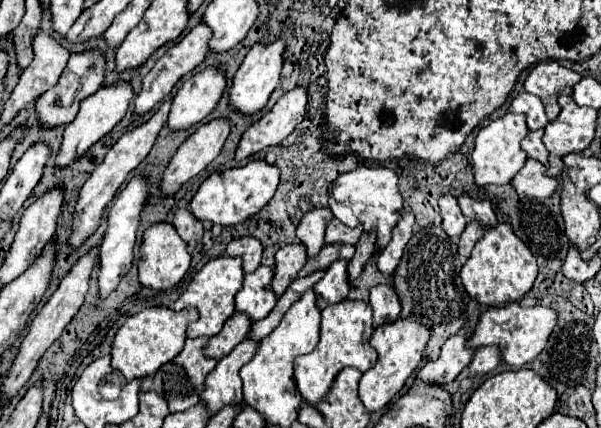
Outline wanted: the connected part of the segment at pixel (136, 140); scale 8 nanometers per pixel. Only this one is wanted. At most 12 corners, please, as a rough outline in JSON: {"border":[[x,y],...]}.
{"border":[[170,99],[124,133],[78,193],[74,251],[100,225],[126,175],[166,125]]}

